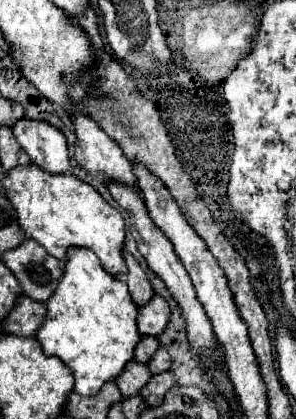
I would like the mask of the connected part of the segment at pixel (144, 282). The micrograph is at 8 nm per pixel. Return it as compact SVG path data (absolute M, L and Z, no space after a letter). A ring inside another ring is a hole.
M123 253L123 259L125 259L125 265L127 265L129 271L127 271L127 274L120 274L115 277L127 283L129 293L131 293L131 297L133 297L133 301L135 301L137 305L145 305L145 303L149 301L149 297L153 295L151 283L149 283L149 279L147 279L145 271L141 269L139 261L137 261L133 255Z

